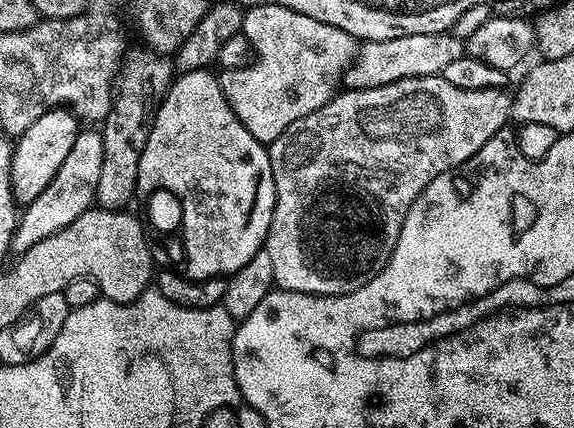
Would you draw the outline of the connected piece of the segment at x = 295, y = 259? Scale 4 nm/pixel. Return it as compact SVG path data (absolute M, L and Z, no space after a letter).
M441 75L432 77L403 78L385 86L372 89L352 89L340 91L317 111L297 119L297 123L289 123L281 135L271 142L271 170L275 184L275 206L269 223L265 248L269 251L269 260L273 263L275 285L281 289L297 291L298 293L317 293L320 295L334 295L337 293L352 293L357 287L369 283L381 270L391 257L393 247L397 247L397 239L401 235L401 227L405 223L405 215L409 215L409 207L437 179L437 175L449 173L461 163L465 163L489 139L500 136L506 127L507 121L512 120L511 99L512 94L506 88L482 89L481 91L465 91L461 87L453 87Z

